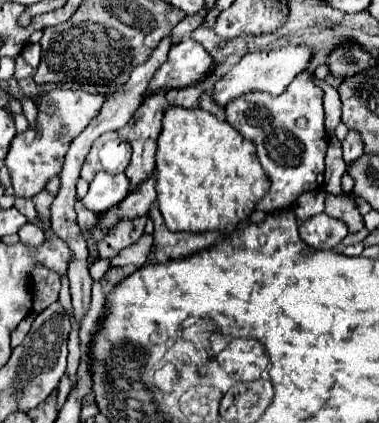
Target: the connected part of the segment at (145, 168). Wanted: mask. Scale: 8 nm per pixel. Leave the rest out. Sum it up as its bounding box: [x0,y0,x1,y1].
[118,92,166,192]

